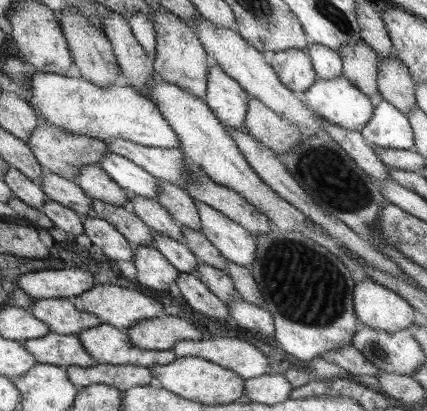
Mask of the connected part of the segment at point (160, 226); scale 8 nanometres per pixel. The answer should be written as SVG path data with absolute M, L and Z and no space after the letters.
M130 196L127 207L136 216L139 216L151 230L174 240L183 241L182 227L157 201L144 198L144 196Z

